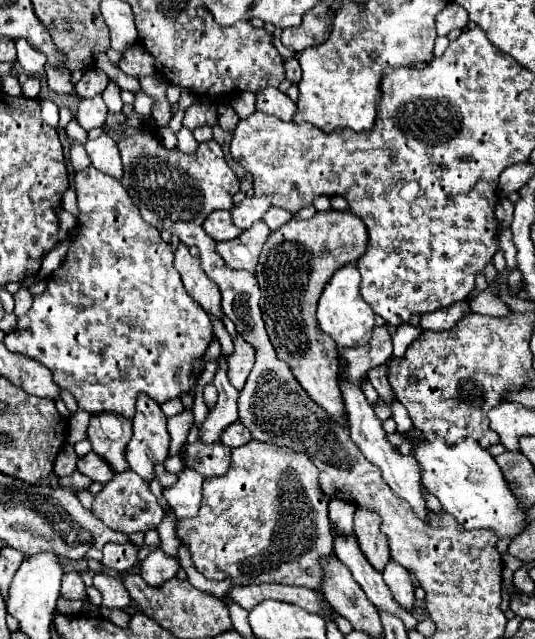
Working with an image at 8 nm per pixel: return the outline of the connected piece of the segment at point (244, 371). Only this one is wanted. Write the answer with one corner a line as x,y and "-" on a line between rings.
236,334
234,352
228,358
228,380
236,390
244,388
250,368
254,366
254,358
256,358
256,348
252,344
248,344
242,338
242,334

